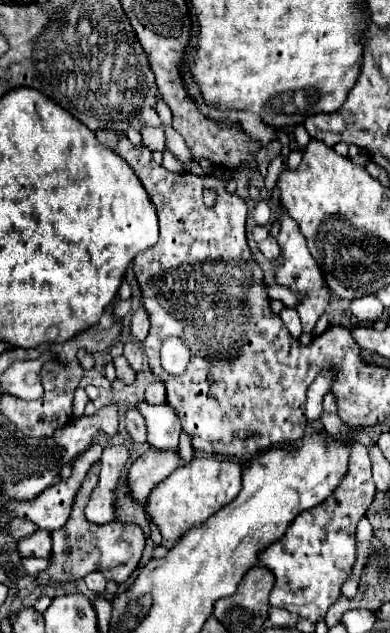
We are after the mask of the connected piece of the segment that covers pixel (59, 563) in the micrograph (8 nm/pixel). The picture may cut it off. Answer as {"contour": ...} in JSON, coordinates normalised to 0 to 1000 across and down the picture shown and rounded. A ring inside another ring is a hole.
{"contour":[[[254,730],[238,733],[192,787],[192,799],[182,809],[182,821],[151,840],[136,840],[136,888],[131,894],[100,907],[100,919],[177,919],[218,913],[228,904],[254,900],[274,916],[315,923],[356,894],[367,866],[372,866],[372,840],[341,825],[279,825],[279,828],[233,828],[213,815],[213,803],[223,798],[228,784],[254,758],[259,736]]]}

